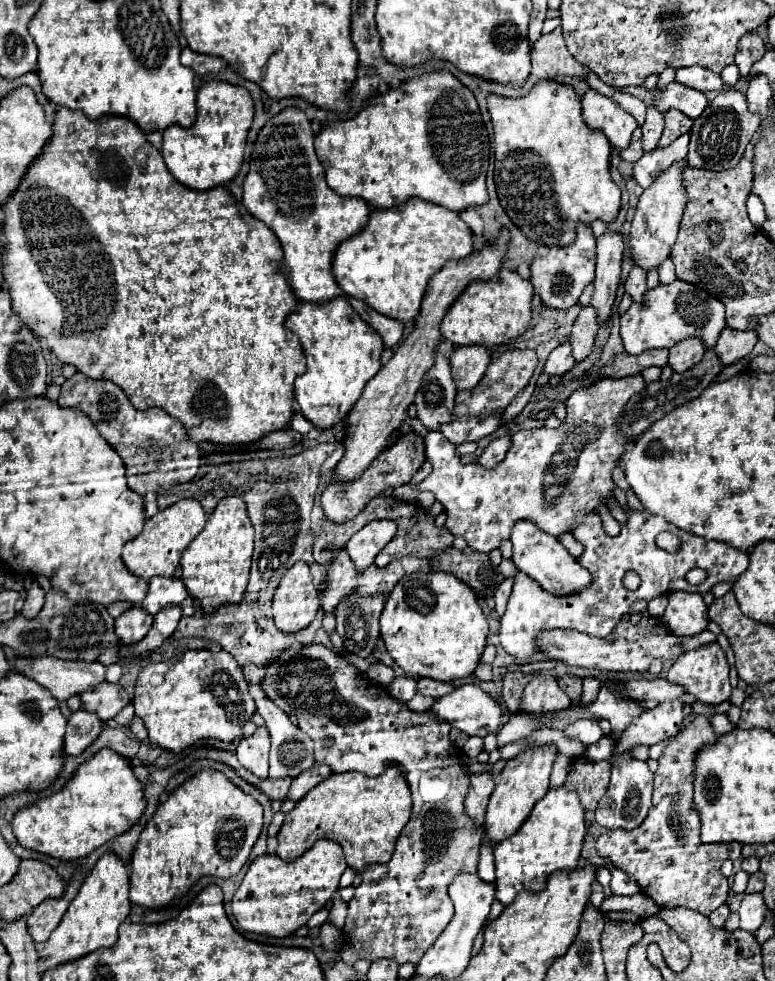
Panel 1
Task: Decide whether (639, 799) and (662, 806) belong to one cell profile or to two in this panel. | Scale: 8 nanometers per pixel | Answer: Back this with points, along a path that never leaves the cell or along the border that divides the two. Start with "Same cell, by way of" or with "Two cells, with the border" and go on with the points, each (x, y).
Two cells, with the border (609, 830), (633, 830), (645, 820), (645, 817), (649, 814), (649, 809), (652, 807), (654, 773)

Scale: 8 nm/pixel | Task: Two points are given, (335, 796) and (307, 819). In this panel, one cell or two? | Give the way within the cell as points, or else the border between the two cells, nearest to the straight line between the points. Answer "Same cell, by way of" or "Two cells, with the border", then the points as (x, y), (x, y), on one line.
Same cell, by way of (326, 812)

